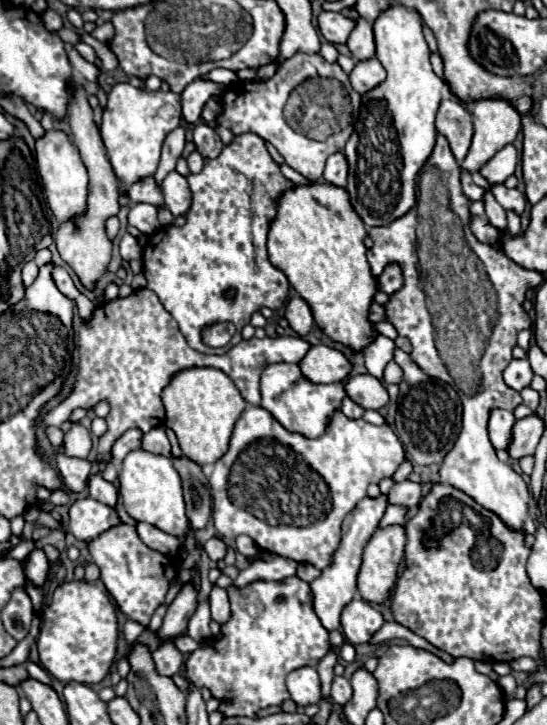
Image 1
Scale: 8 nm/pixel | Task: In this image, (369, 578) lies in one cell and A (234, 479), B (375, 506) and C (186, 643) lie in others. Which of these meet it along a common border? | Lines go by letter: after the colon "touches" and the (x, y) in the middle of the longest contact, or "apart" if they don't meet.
A: apart
B: touches (361, 560)
C: apart

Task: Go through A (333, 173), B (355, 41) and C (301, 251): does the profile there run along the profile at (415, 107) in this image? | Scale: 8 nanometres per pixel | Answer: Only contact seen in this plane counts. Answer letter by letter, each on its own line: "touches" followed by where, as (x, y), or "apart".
A: touches (348, 167)
B: touches (374, 39)
C: touches (354, 208)

